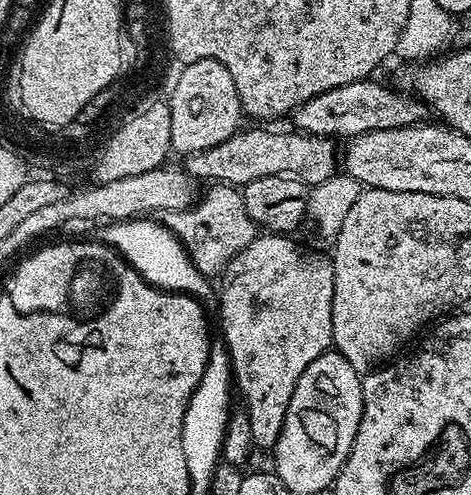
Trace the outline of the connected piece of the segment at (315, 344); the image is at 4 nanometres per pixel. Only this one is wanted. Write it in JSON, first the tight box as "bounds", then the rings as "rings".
{"bounds":[218,232,333,451],"rings":[[[270,232],[260,233],[243,250],[237,252],[221,275],[223,287],[218,287],[219,322],[223,325],[221,339],[230,358],[234,389],[243,397],[252,440],[256,447],[270,451],[285,420],[293,388],[301,380],[301,372],[317,360],[317,356],[332,349],[331,312],[333,310],[333,264],[325,253],[306,250],[294,242],[294,237]]]}

